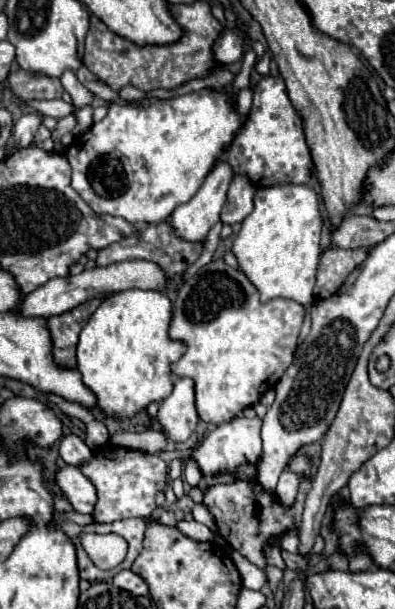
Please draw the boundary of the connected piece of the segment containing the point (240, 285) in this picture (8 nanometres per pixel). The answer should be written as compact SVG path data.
M213 259L193 277L185 279L173 305L173 321L169 335L173 339L185 341L187 353L171 369L175 377L191 377L195 381L199 417L213 425L227 423L237 417L245 407L255 405L265 391L273 389L293 361L303 317L305 309L297 301L271 299L267 303L261 303L259 291L245 277L245 273L229 267L223 259Z

